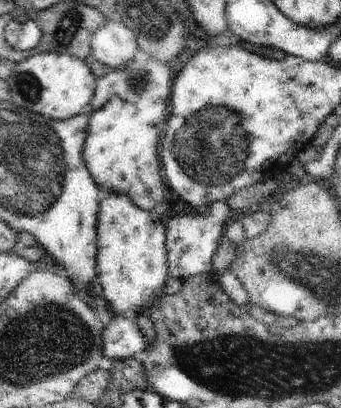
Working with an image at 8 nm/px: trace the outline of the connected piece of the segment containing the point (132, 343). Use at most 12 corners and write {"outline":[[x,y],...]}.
{"outline":[[114,317],[103,330],[102,355],[141,357],[148,339],[131,318]]}

